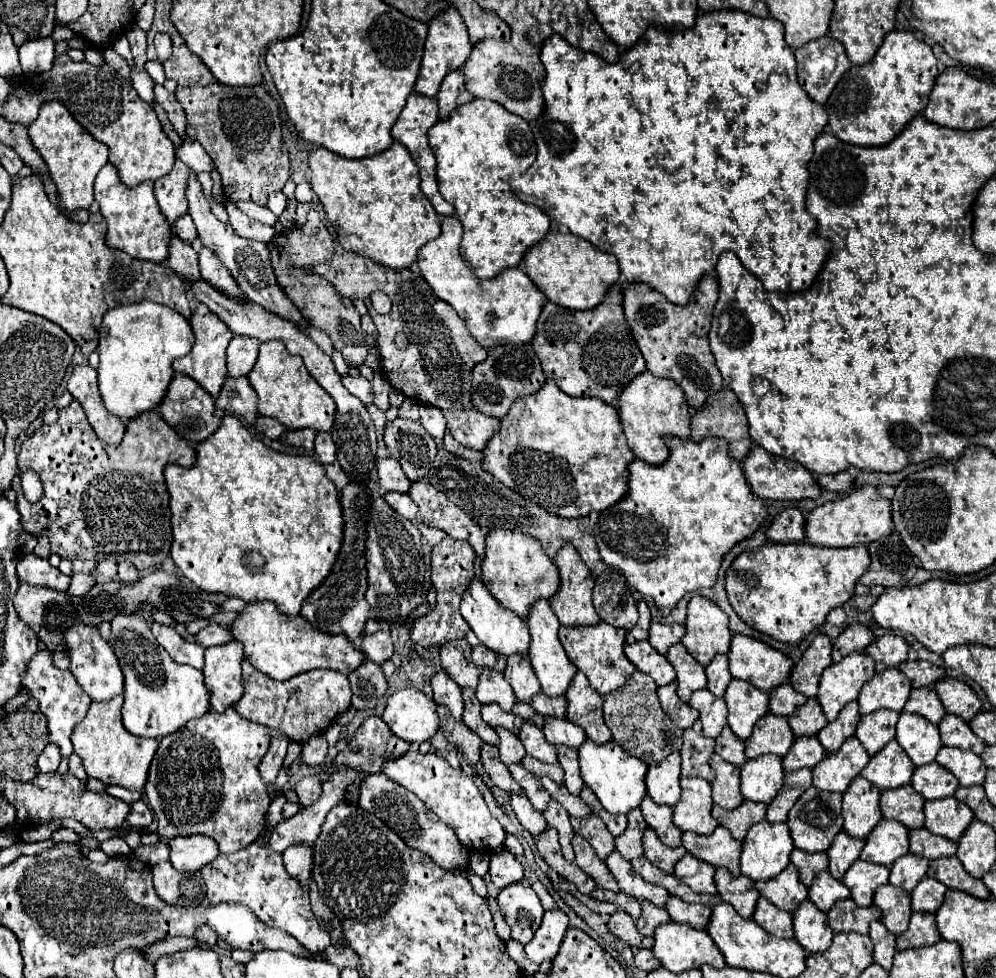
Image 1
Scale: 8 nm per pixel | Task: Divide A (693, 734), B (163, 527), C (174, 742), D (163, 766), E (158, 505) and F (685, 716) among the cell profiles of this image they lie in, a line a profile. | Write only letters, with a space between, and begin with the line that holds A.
A
B E
C D
F

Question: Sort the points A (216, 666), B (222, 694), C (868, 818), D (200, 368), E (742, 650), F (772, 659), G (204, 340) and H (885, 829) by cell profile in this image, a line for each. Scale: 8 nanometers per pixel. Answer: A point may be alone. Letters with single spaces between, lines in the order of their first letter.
A B
C
D G
E F
H

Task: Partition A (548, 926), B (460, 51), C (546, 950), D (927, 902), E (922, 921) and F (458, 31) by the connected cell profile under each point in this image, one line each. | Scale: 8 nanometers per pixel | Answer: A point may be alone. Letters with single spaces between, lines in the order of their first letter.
A C
B F
D
E

